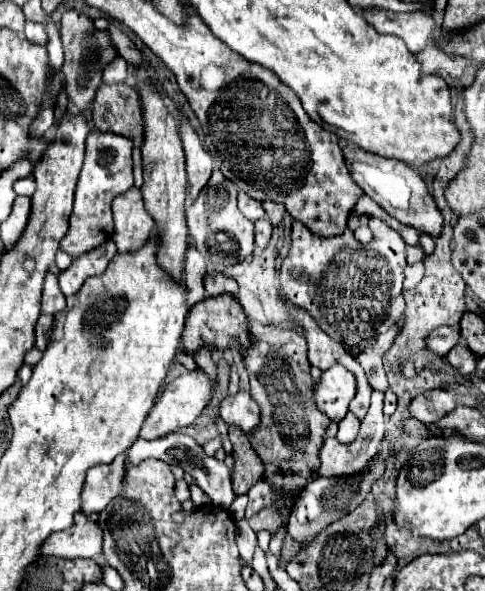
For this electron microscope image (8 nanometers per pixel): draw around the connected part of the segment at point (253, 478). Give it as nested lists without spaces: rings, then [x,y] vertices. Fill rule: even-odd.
[[[229,426],[229,440],[235,452],[235,472],[233,472],[233,492],[237,496],[247,494],[247,490],[263,478],[263,462],[257,458],[255,450],[247,442],[247,436],[237,426]]]

